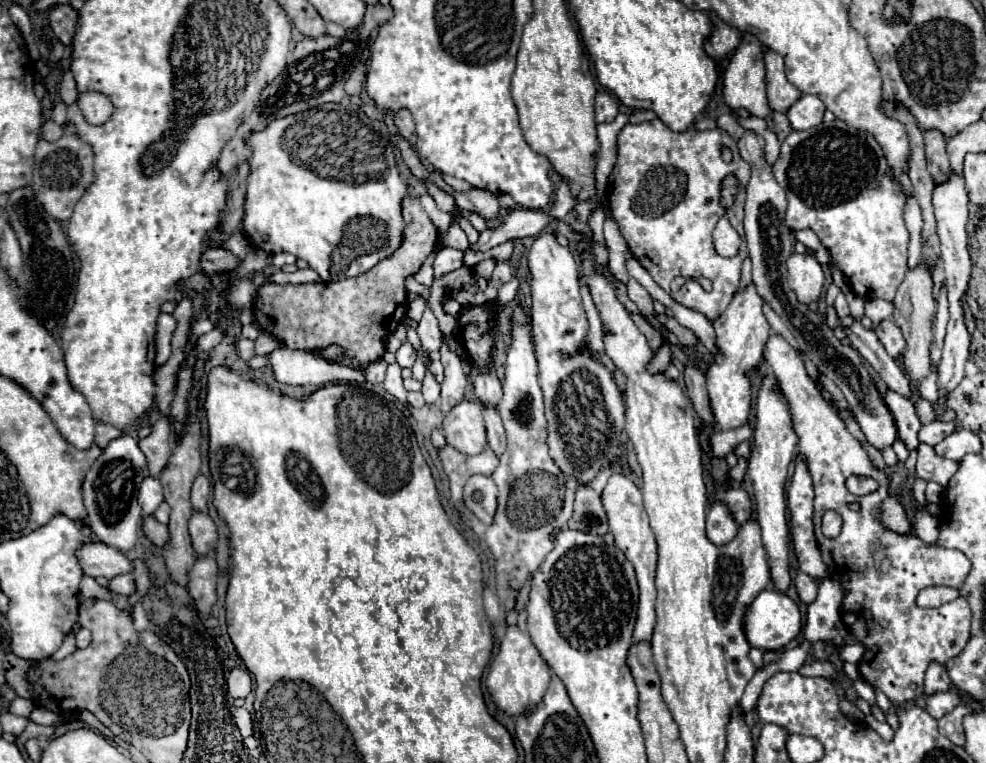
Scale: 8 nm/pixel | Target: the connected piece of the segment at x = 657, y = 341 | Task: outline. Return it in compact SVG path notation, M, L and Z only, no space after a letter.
M633 314L633 320L635 320L635 324L639 326L639 330L641 330L641 332L647 336L649 346L651 346L651 348L657 352L657 348L661 346L661 340L663 340L663 338L661 338L661 334L659 334L659 332L657 332L653 326L649 326L649 324L643 320L643 316L641 316L641 314Z

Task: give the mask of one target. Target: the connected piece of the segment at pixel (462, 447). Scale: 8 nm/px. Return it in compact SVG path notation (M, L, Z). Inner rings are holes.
M459 402L443 420L443 432L449 446L461 454L479 454L487 446L483 412L477 402Z

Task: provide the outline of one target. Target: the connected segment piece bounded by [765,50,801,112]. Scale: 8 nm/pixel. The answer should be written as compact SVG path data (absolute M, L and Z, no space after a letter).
M771 50L765 52L765 86L771 110L787 112L789 106L801 96L801 92L785 78L783 58Z

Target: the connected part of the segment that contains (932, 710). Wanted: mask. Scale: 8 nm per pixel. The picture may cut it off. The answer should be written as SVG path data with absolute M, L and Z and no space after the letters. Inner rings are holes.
M949 690L949 692L939 692L939 694L933 694L933 696L927 696L927 712L933 716L933 718L943 718L945 714L949 714L955 706L959 706L959 694L955 690Z

